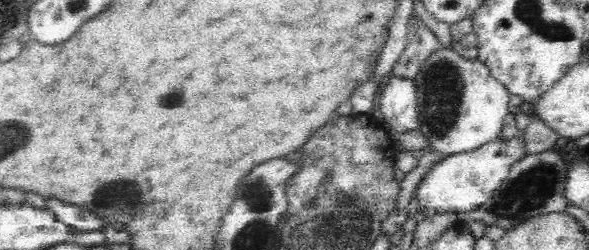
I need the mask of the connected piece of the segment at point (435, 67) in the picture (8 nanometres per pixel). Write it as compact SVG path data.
M439 44L436 50L429 51L428 56L421 60L420 69L411 80L416 91L420 131L432 141L434 151L446 156L468 152L501 135L504 119L509 112L510 93L504 84L492 77L492 71L486 63L478 59L464 58L451 47Z

